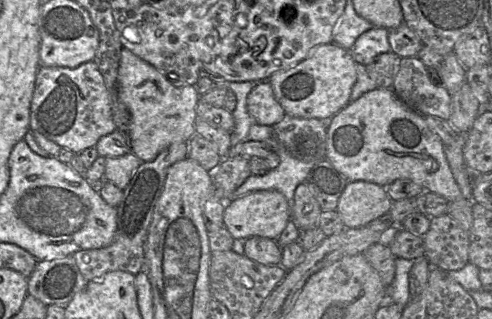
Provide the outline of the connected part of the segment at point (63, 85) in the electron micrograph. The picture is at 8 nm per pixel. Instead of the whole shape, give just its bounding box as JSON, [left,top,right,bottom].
[30,61,116,153]

